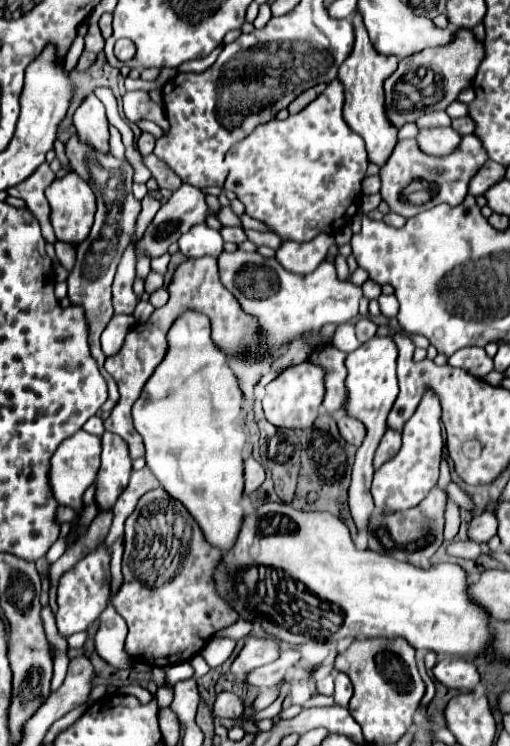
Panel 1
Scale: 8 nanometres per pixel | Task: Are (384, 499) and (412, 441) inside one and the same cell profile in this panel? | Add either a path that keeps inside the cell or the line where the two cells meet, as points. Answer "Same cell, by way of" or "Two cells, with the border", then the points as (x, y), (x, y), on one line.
Same cell, by way of (403, 469)

